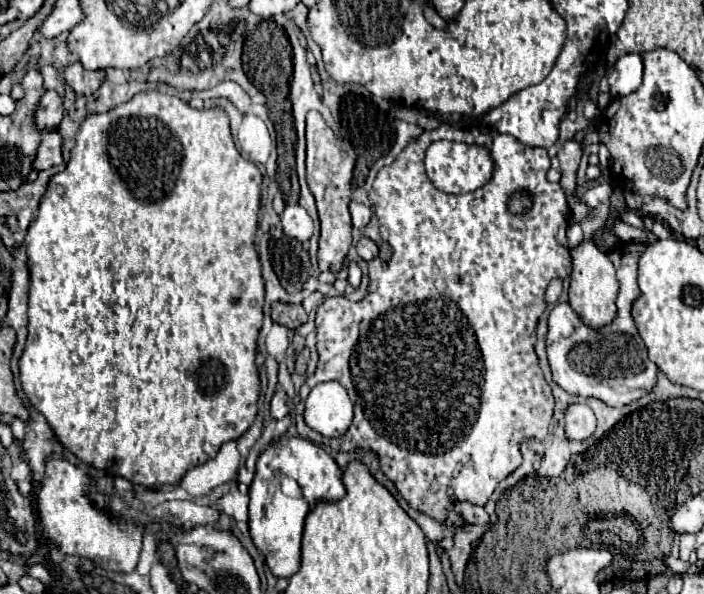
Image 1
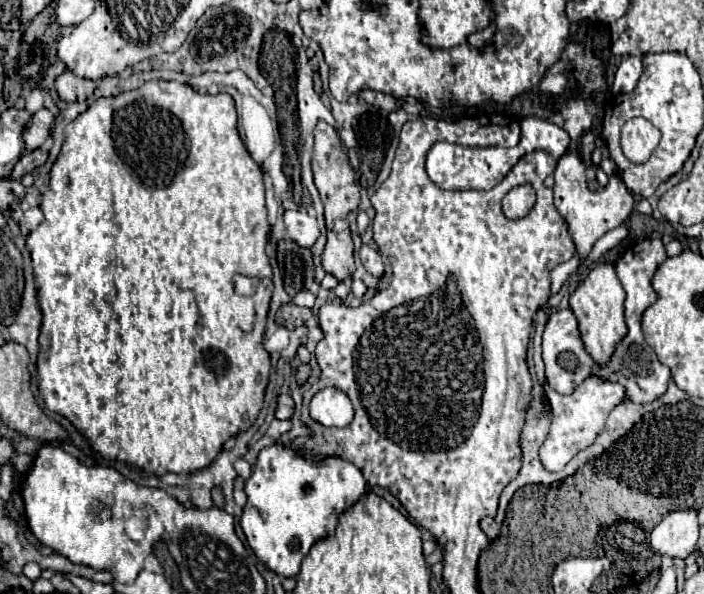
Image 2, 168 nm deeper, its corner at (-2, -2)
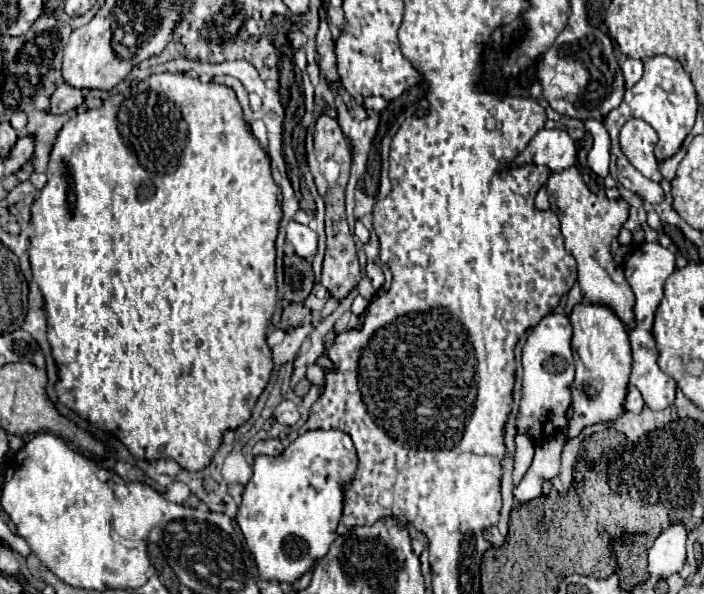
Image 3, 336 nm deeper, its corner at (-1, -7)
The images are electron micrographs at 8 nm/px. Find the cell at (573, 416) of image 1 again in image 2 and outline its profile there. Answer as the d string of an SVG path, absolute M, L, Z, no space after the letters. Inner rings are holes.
M588 377L570 395L560 395L546 385L546 395L548 395L548 401L552 407L550 431L544 439L544 443L540 445L540 463L546 471L564 469L566 463L576 453L580 453L582 449L586 449L588 445L594 443L594 439L600 435L600 431L604 427L606 415L618 403L628 401L626 399L626 387L622 387L620 383L610 383L606 379L598 379L598 377Z

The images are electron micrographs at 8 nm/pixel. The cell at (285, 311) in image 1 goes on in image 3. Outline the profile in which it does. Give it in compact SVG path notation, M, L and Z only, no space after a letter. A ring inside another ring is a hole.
M289 304L283 310L283 316L281 316L281 322L277 324L277 328L285 330L285 332L291 332L297 326L303 326L303 324L311 324L311 310L307 310L305 306Z

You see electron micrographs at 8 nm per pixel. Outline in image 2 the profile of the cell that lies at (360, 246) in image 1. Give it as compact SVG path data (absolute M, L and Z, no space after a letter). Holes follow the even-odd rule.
M362 245L362 249L360 249L360 259L362 259L364 269L366 269L370 275L374 275L374 277L378 277L378 279L382 277L384 265L382 265L382 257L380 257L378 251L370 249L368 245Z

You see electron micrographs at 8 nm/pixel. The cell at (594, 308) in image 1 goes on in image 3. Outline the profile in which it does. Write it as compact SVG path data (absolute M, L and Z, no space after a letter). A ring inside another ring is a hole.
M577 304L569 314L573 324L573 354L575 354L575 380L571 384L573 392L573 424L577 434L587 424L613 422L623 412L623 400L629 382L631 350L627 328L621 318L603 304Z

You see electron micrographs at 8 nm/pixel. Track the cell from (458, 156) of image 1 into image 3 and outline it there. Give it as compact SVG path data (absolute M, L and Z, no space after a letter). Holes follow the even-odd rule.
M539 130L527 148L513 162L507 162L505 168L515 168L527 164L543 164L551 172L561 172L573 166L577 160L575 142L567 132L557 130Z

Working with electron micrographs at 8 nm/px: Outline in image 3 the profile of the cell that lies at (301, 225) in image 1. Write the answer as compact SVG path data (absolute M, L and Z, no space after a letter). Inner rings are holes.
M295 220L287 224L287 240L301 258L311 258L317 252L317 234L309 226L303 226Z

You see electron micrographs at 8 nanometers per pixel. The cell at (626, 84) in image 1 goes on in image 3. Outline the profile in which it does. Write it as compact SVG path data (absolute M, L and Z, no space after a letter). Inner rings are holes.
M627 58L621 64L621 70L623 70L623 78L625 78L625 88L631 88L643 76L643 62L641 60L633 60L633 58Z

